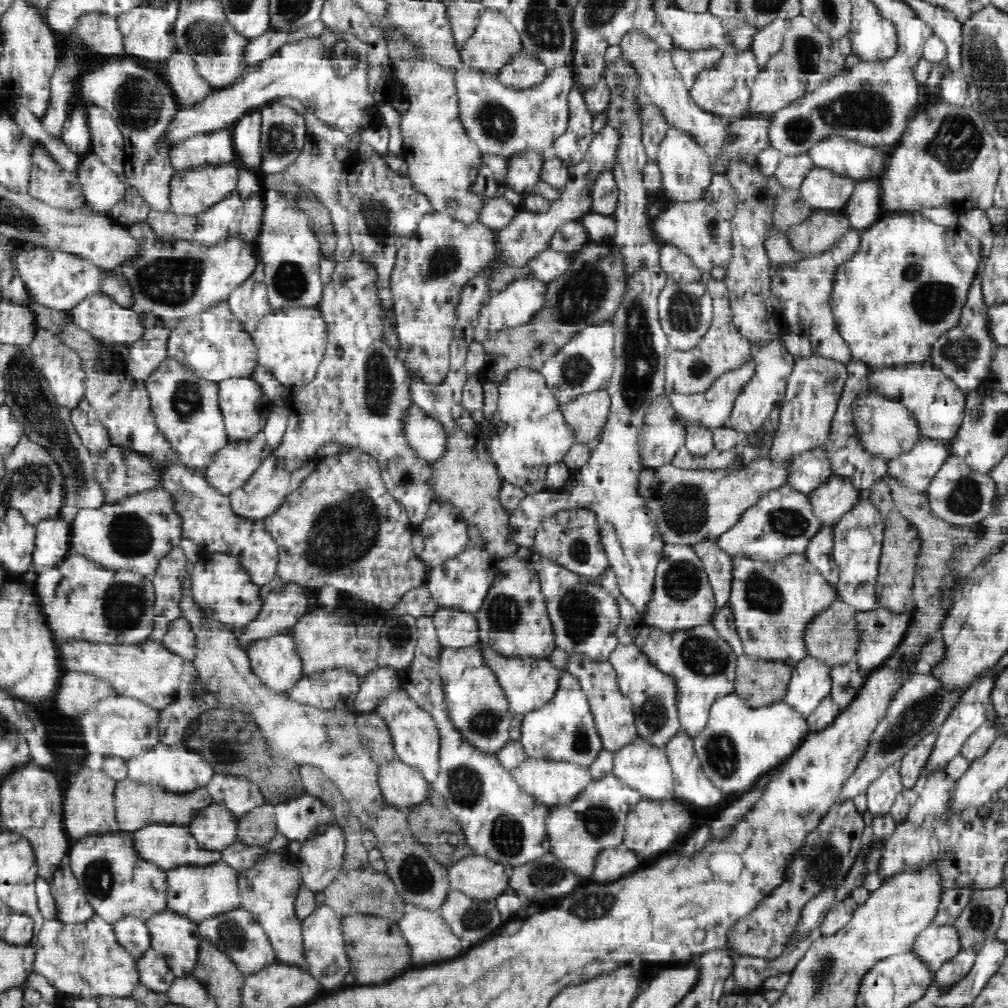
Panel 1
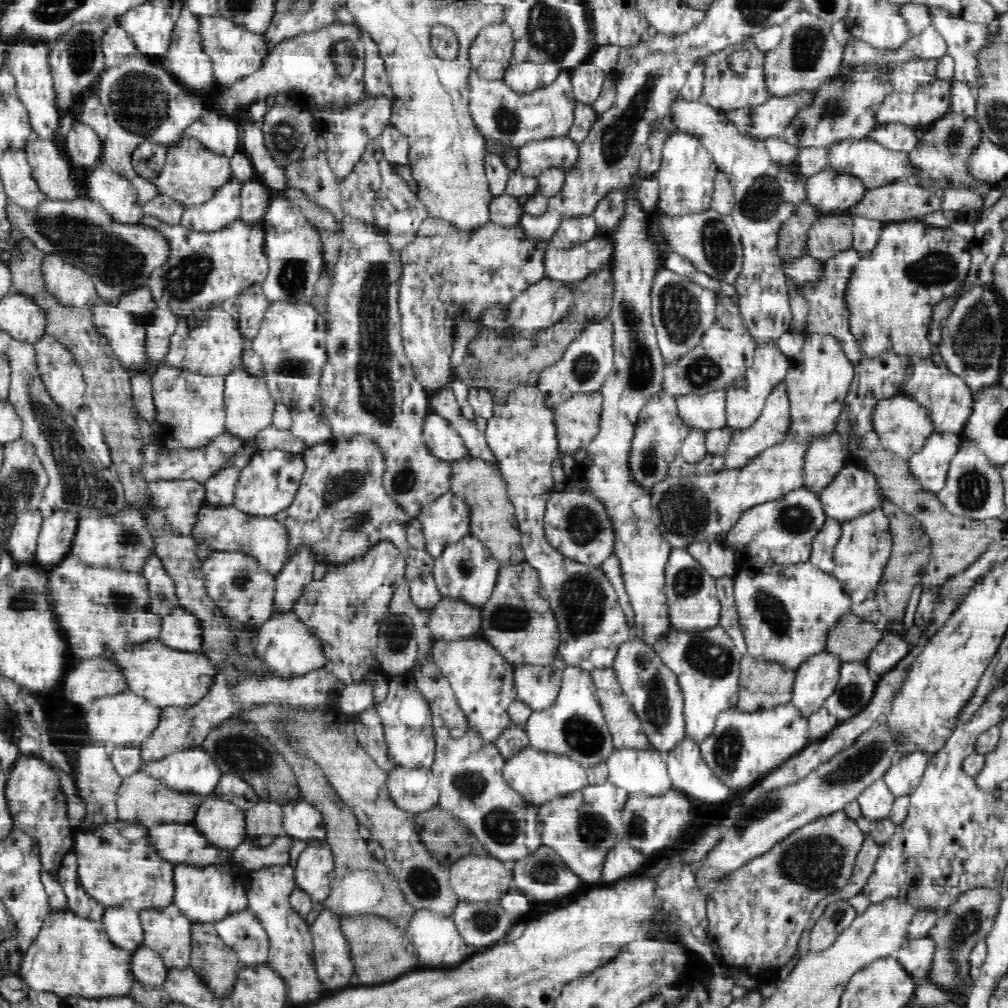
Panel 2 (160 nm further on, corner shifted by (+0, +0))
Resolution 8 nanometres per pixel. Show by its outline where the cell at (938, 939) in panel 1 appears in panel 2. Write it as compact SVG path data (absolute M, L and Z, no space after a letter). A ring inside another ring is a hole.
M927 936L908 939L895 957L916 977L916 984L920 984L932 970L934 954L936 954L936 941Z

